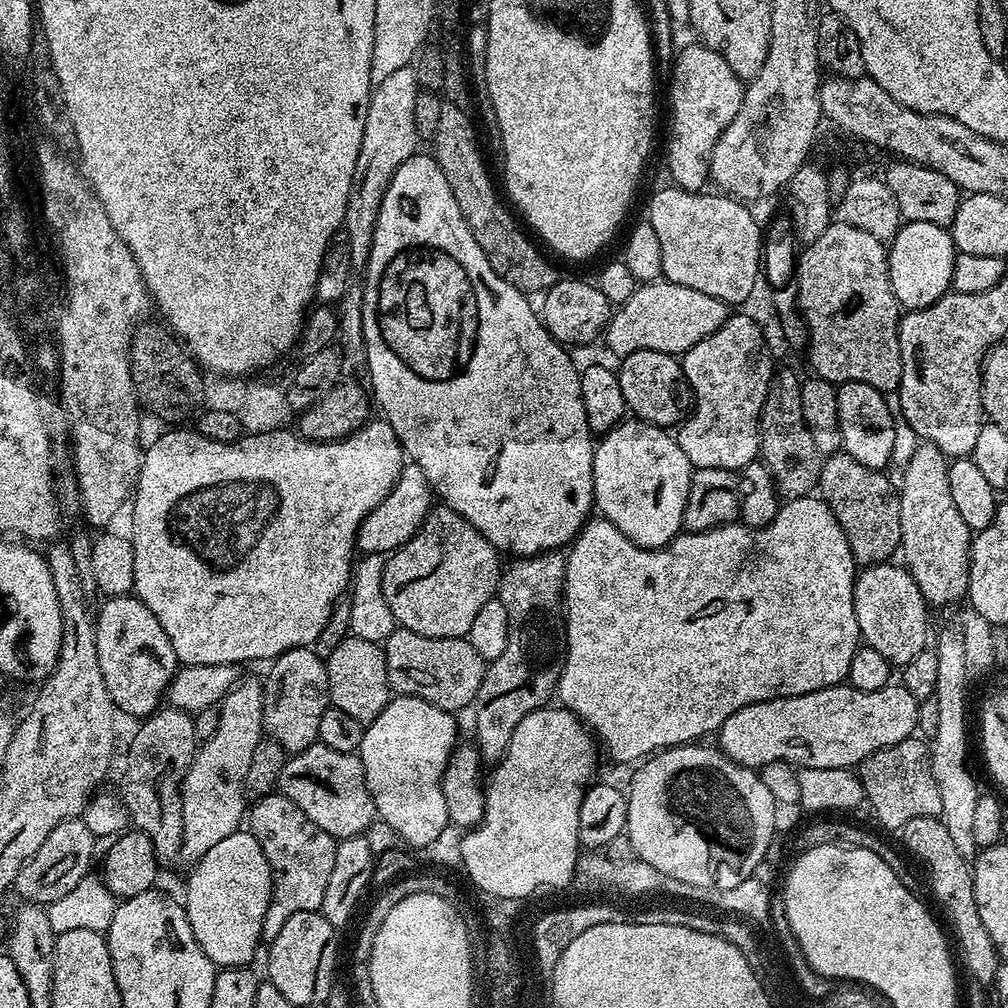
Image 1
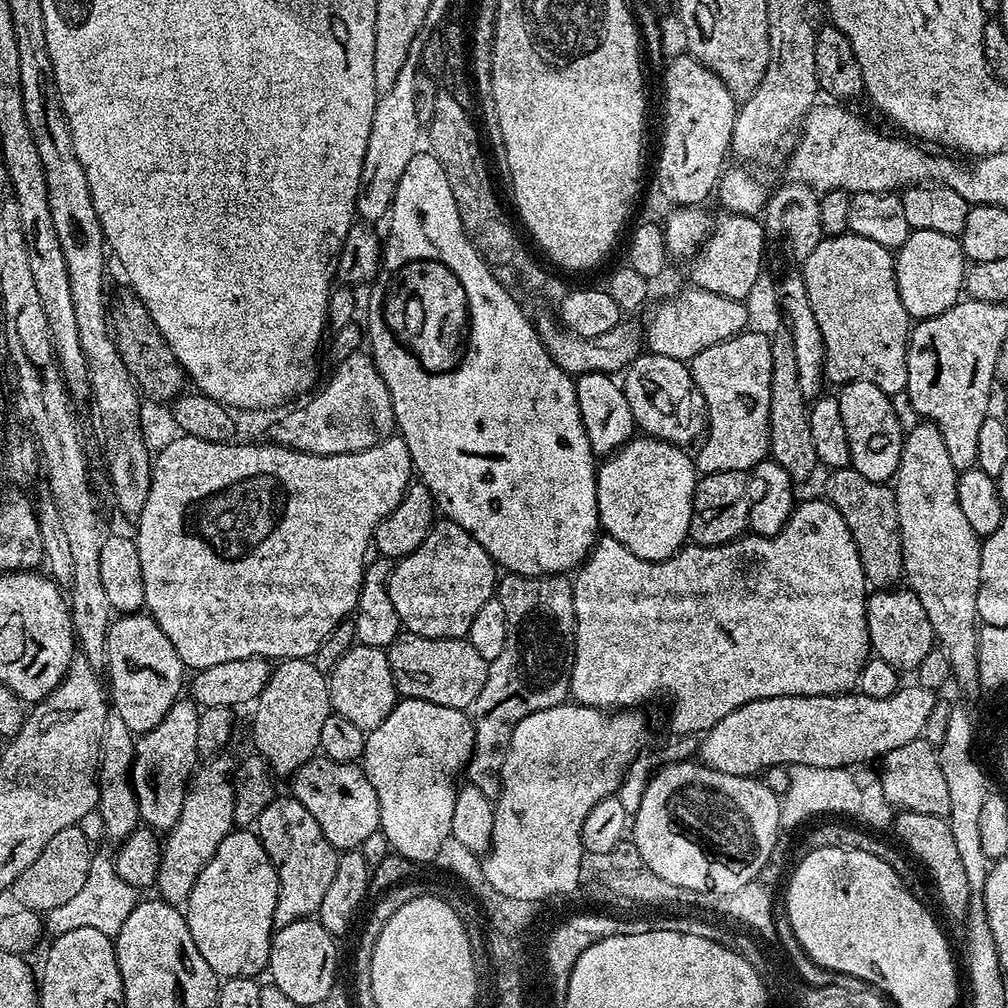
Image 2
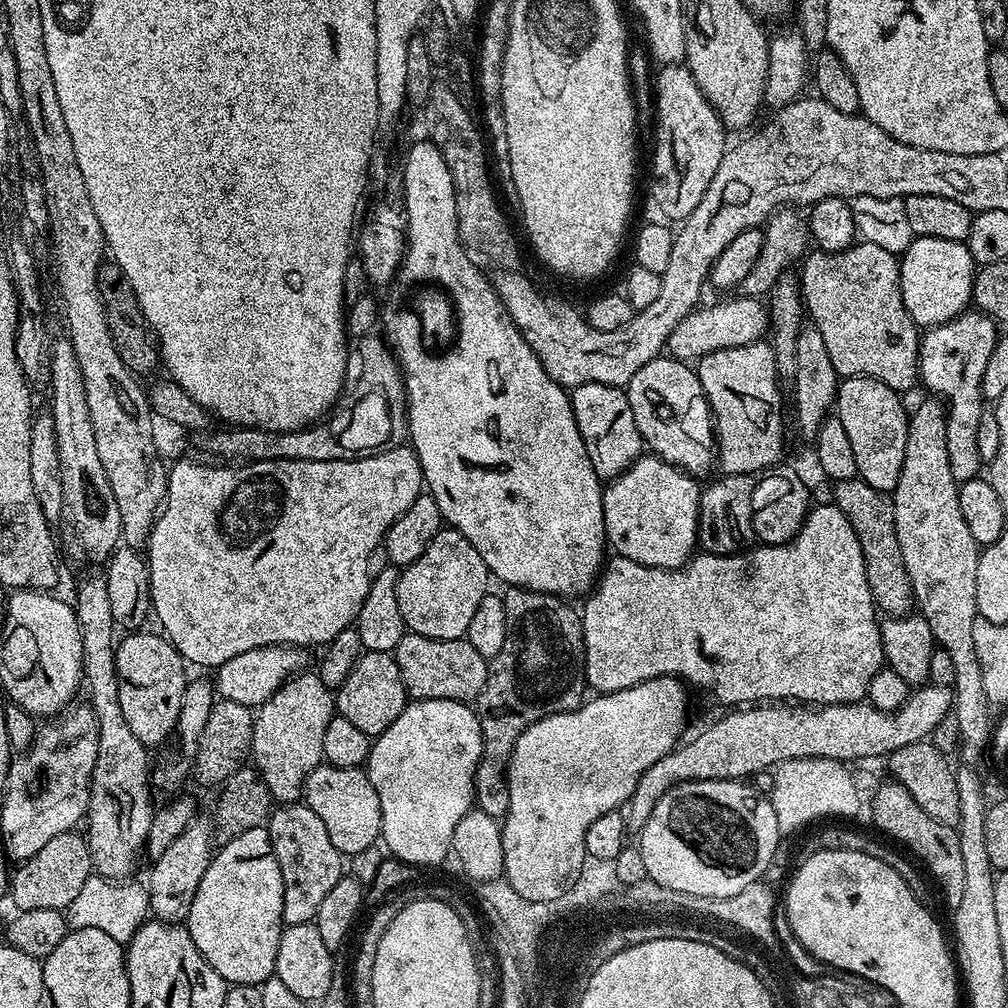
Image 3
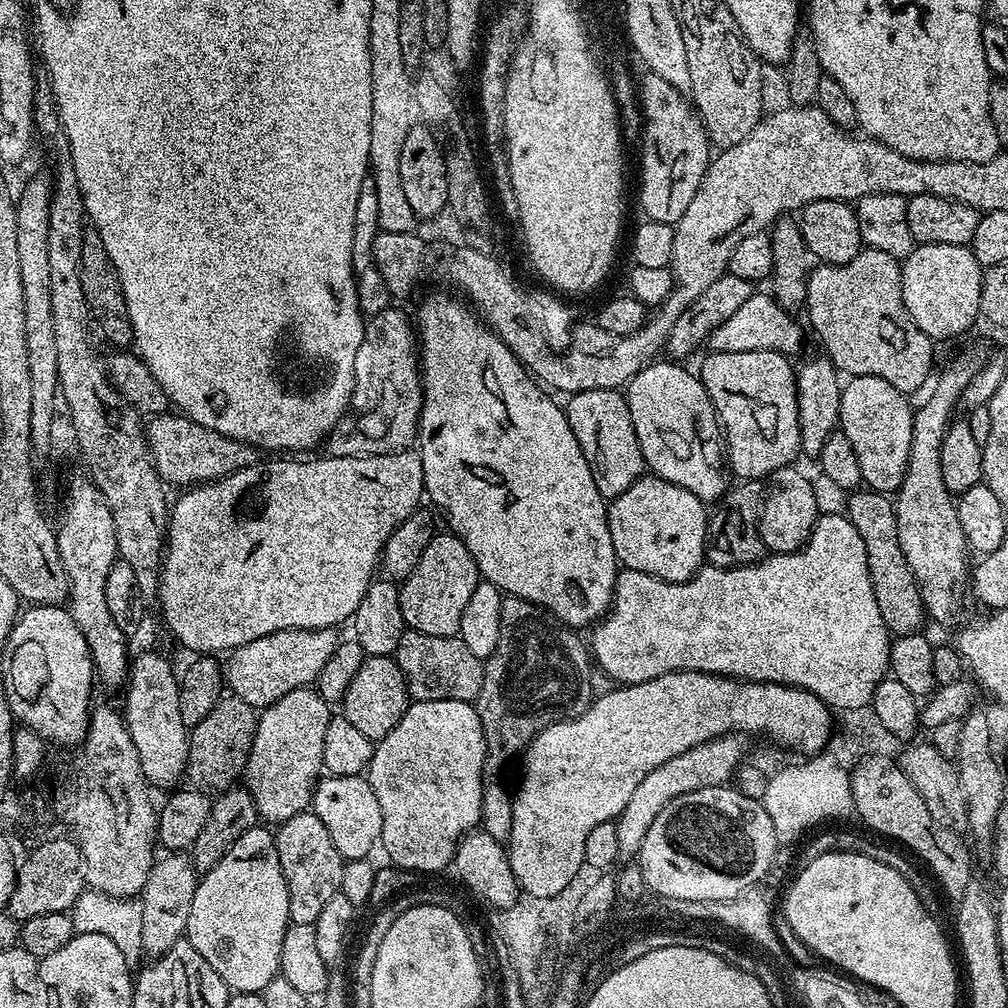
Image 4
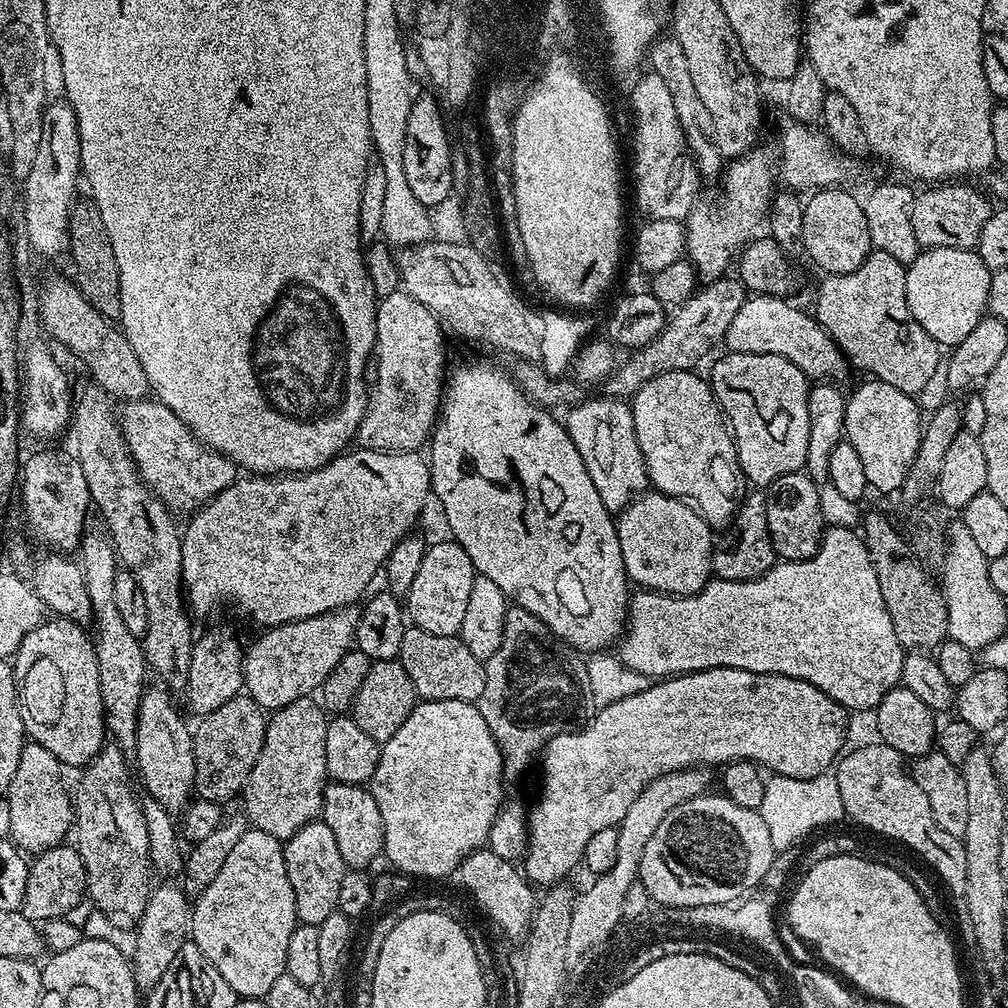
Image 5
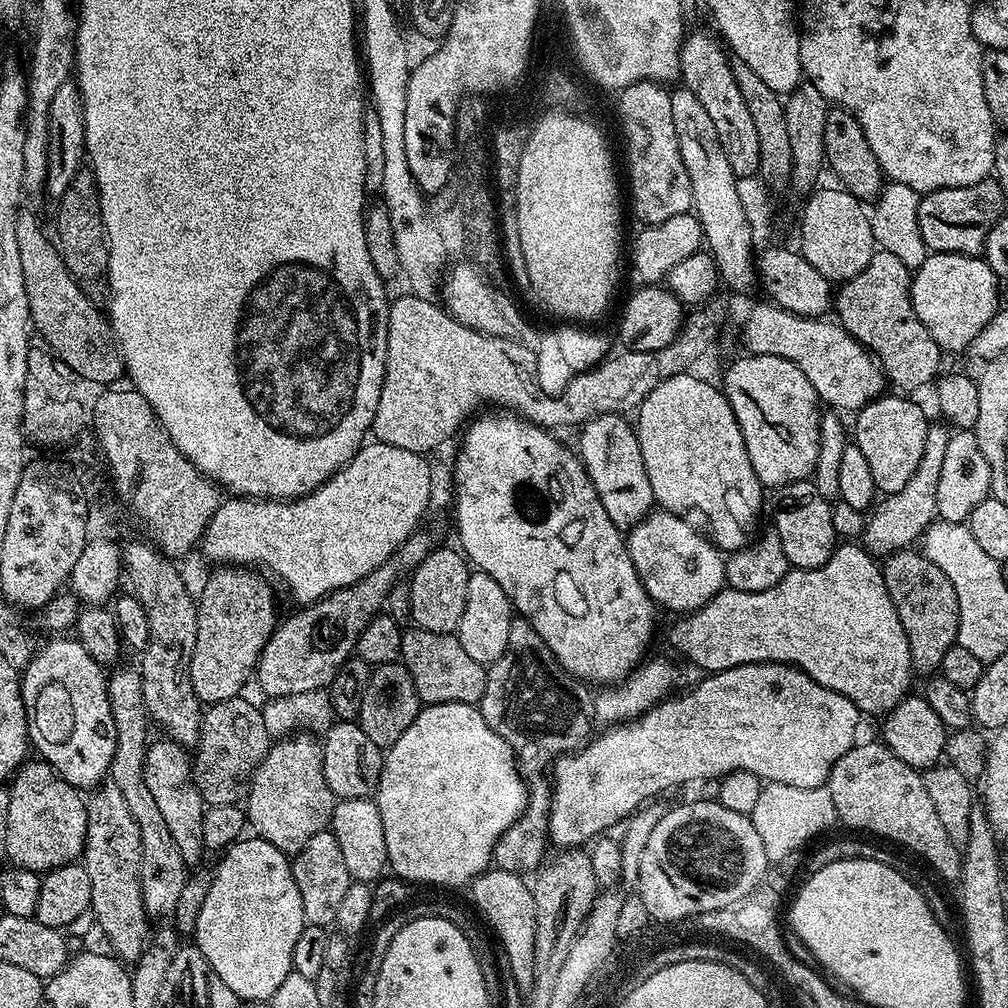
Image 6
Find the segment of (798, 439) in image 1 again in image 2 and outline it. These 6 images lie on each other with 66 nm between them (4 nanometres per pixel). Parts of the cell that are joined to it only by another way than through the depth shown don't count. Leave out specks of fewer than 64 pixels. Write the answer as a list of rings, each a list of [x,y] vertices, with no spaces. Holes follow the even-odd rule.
[[[782,326],[770,337],[772,345],[772,369],[770,370],[770,438],[768,447],[771,459],[782,470],[792,475],[793,481],[800,482],[818,468],[814,454],[814,437],[810,435],[809,401],[802,394],[798,382],[798,365],[794,358],[794,338],[787,326]]]

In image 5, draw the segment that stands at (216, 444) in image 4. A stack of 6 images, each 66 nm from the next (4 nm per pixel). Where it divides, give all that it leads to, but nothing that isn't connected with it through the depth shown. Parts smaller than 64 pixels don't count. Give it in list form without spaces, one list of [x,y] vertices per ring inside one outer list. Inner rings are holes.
[[[130,400],[123,408],[122,435],[136,463],[136,473],[145,488],[157,496],[170,513],[195,513],[237,480],[237,464],[200,443],[182,420],[159,400]]]

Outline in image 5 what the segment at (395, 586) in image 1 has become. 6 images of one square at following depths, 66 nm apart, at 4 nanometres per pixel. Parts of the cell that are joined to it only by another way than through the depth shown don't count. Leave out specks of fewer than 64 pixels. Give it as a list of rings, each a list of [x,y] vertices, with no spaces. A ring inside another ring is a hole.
[[[445,538],[437,544],[429,543],[424,549],[422,566],[418,566],[418,574],[406,597],[407,619],[415,627],[426,630],[426,634],[457,635],[477,575],[476,567],[470,562],[470,554],[466,554],[455,540]]]

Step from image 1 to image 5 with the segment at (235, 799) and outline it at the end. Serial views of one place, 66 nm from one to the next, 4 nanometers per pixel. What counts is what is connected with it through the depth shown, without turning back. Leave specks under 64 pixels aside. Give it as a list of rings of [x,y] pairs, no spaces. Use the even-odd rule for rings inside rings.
[[[179,883],[151,889],[145,910],[138,919],[140,929],[134,932],[135,952],[131,966],[137,991],[149,992],[155,989],[166,970],[173,964],[182,945],[189,943],[190,929],[194,923],[192,910],[190,897]]]

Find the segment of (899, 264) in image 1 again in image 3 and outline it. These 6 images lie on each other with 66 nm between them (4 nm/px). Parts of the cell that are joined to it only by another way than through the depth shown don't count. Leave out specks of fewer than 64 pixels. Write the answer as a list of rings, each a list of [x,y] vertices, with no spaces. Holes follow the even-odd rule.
[[[918,236],[899,257],[902,302],[921,329],[937,328],[972,304],[972,282],[978,271],[967,243],[946,238]]]

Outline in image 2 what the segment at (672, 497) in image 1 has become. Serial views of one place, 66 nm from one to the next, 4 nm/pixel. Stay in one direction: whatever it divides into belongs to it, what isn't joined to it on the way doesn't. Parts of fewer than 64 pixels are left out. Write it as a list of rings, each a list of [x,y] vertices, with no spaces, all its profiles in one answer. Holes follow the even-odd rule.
[[[640,434],[623,444],[597,467],[596,497],[601,529],[622,542],[622,546],[626,546],[630,554],[638,554],[638,558],[665,560],[685,547],[698,469],[695,459],[684,452],[687,451],[681,445],[668,444],[664,440],[654,439],[653,436]]]

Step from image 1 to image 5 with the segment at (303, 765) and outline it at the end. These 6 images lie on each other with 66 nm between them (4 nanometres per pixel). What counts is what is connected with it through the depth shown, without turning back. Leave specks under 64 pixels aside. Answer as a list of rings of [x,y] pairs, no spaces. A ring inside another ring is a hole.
[[[329,783],[324,790],[324,810],[322,819],[338,842],[342,862],[348,870],[368,870],[376,859],[381,859],[384,851],[382,810],[367,787],[358,784]]]

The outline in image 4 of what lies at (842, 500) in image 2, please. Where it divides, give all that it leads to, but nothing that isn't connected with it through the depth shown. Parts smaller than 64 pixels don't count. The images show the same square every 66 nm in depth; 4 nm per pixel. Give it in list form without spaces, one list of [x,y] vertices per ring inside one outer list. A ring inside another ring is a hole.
[[[856,490],[849,496],[852,497],[848,500],[846,515],[866,545],[874,598],[878,601],[878,610],[882,610],[889,633],[908,636],[912,632],[920,632],[926,621],[926,611],[920,588],[906,562],[906,554],[902,554],[902,542],[898,542],[895,503],[885,493],[871,490]]]

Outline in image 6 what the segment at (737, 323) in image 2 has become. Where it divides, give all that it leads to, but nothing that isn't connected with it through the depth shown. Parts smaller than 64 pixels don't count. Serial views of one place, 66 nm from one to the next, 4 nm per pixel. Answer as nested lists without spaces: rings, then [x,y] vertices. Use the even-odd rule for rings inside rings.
[[[763,303],[754,305],[744,320],[745,353],[777,356],[786,358],[786,362],[794,362],[794,366],[810,378],[810,386],[814,386],[821,401],[841,413],[855,414],[885,391],[886,377],[876,357],[835,319],[799,316],[777,304]]]

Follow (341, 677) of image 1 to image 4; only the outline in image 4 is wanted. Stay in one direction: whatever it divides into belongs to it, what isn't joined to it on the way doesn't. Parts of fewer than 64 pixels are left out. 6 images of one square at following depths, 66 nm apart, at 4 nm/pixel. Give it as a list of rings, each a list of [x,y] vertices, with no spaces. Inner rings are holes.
[[[365,656],[358,674],[354,674],[354,682],[350,682],[350,690],[346,690],[342,701],[342,715],[366,738],[379,742],[398,726],[398,722],[406,714],[410,697],[404,681],[402,670],[392,656]]]

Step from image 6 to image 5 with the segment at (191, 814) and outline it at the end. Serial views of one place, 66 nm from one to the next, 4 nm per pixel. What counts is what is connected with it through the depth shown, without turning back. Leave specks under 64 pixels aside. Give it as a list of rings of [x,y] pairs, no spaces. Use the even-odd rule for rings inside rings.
[[[149,687],[140,703],[134,768],[140,771],[143,791],[154,797],[167,812],[176,814],[188,807],[196,790],[193,729],[190,724],[188,728],[187,722],[180,717],[175,702],[167,696],[169,693],[163,687],[160,688]]]

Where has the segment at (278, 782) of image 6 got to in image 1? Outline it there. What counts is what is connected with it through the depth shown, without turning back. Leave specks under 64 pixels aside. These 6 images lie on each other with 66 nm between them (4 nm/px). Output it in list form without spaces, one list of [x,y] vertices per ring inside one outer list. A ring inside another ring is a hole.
[[[311,647],[286,650],[271,661],[268,681],[263,681],[264,731],[288,754],[301,752],[317,743],[318,722],[330,706],[328,698],[328,666],[325,657]]]

